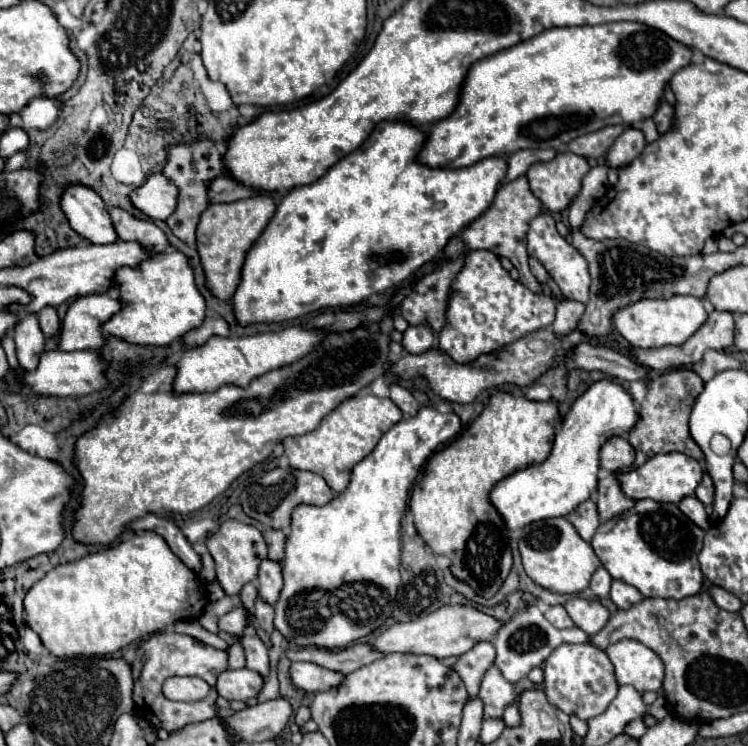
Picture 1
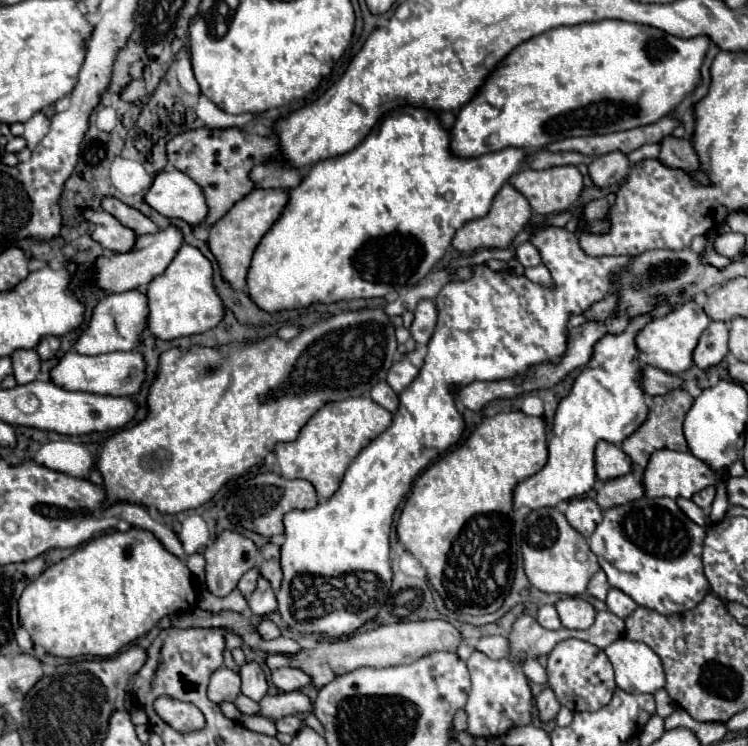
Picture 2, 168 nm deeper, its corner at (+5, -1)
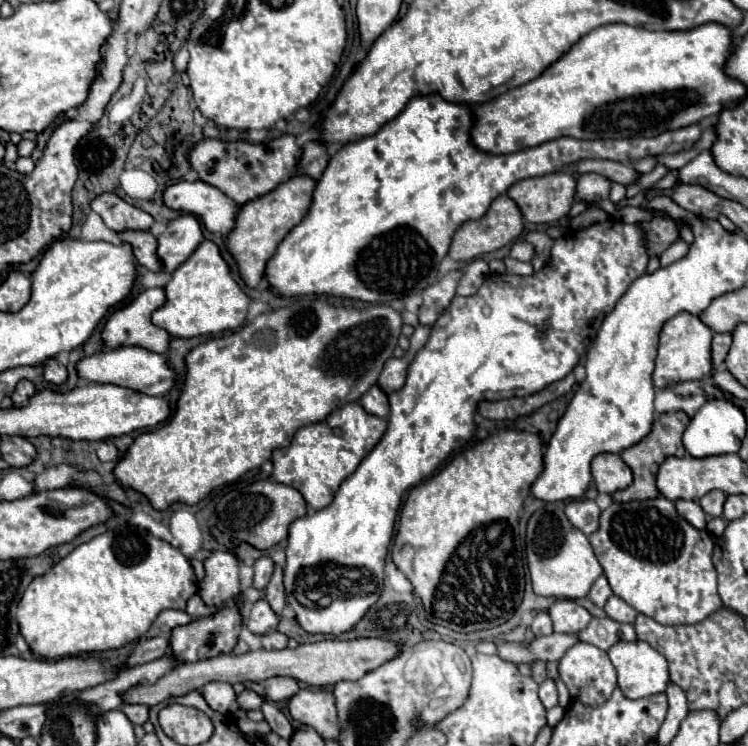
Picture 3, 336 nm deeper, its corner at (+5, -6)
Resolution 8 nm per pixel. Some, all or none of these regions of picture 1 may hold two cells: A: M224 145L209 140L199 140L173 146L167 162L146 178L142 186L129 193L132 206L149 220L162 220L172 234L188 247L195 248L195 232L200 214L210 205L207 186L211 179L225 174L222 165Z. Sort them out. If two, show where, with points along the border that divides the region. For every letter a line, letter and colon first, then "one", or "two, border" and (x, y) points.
A: two, border (159, 169), (177, 190), (175, 207), (165, 220)

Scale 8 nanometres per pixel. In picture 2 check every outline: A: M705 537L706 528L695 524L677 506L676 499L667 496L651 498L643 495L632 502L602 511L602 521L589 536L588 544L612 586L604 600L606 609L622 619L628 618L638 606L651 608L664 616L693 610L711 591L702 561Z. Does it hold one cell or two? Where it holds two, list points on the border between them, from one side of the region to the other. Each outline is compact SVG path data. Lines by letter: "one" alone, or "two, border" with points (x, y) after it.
A: two, border (612, 587), (617, 587), (624, 591), (638, 605)

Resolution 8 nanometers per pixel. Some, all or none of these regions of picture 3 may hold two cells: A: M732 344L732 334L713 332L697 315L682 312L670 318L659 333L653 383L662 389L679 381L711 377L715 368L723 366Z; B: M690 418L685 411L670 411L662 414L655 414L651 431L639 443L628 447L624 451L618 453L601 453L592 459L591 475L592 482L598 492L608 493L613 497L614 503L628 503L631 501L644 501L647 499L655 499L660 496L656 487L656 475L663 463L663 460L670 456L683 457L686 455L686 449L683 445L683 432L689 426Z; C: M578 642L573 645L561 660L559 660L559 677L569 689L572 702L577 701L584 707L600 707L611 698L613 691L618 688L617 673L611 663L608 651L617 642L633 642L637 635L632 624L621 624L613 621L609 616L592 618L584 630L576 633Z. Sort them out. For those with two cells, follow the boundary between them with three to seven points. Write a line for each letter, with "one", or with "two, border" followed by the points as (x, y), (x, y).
A: two, border (714, 332), (710, 343), (710, 359), (715, 367)
B: two, border (620, 454), (620, 458), (630, 469), (632, 481), (625, 488), (615, 490), (610, 495)
C: two, border (578, 642), (583, 641), (594, 644), (605, 652)

